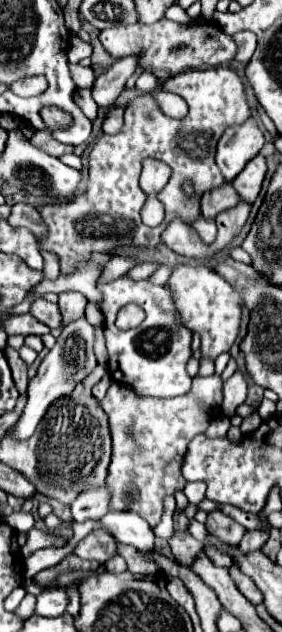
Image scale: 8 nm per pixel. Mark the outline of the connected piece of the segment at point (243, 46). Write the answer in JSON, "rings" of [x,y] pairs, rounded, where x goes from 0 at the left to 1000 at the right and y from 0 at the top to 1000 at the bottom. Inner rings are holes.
{"rings":[[[851,49],[837,55],[823,55],[823,62],[844,68],[844,87],[837,93],[858,100],[879,100],[901,78],[908,78],[908,55],[887,49]]]}

